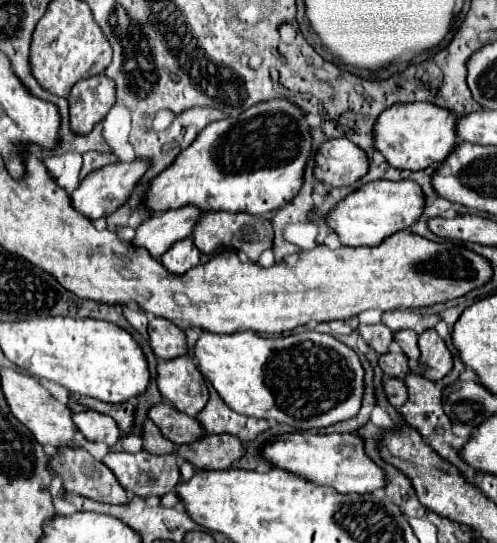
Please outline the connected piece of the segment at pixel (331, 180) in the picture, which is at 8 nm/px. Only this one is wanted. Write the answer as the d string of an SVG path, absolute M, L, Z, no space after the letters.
M335 138L321 144L315 156L315 176L329 186L353 186L369 172L365 150L349 138Z

